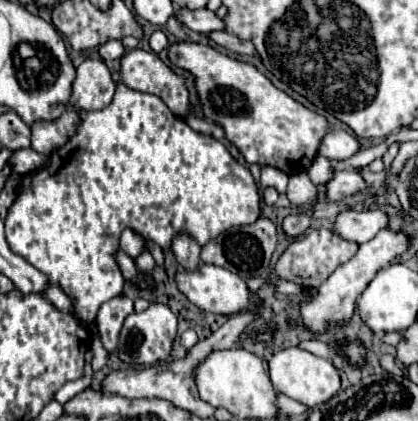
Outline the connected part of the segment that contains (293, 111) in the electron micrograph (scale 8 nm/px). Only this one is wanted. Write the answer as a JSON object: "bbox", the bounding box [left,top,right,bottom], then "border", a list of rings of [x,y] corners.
{"bbox":[169,43,329,175],"border":[[[175,43],[169,59],[195,75],[195,87],[205,117],[225,129],[225,137],[243,153],[247,163],[271,165],[287,175],[303,173],[317,157],[321,139],[329,133],[329,121],[303,107],[299,101],[277,89],[257,67],[219,53],[211,45]]]}

